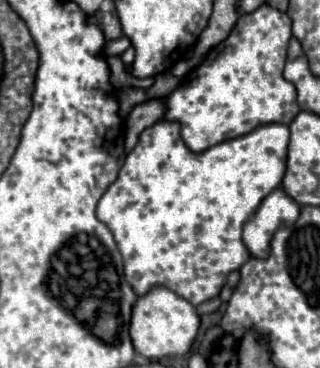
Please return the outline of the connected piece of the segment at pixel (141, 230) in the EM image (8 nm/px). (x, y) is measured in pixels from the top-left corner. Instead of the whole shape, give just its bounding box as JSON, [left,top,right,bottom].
[96,119,288,305]

